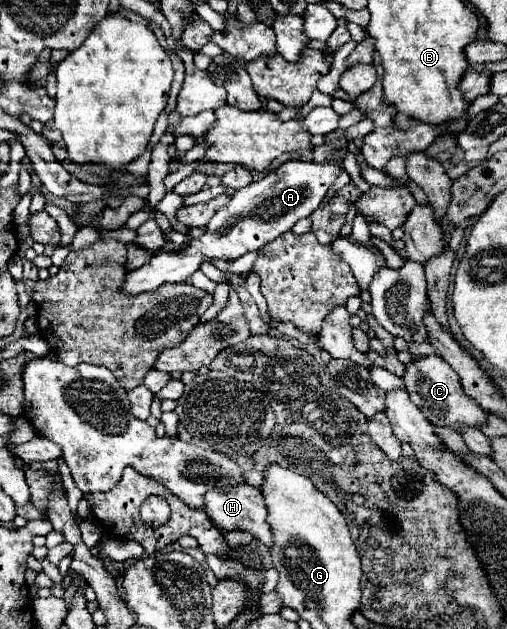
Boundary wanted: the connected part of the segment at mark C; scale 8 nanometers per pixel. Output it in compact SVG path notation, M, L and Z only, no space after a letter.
M438 354L418 356L410 364L406 364L406 372L402 376L406 390L410 394L410 400L422 410L422 414L438 426L450 426L458 430L458 424L466 426L480 426L486 422L486 412L472 402L472 398L464 396L458 374L452 370L452 366Z

